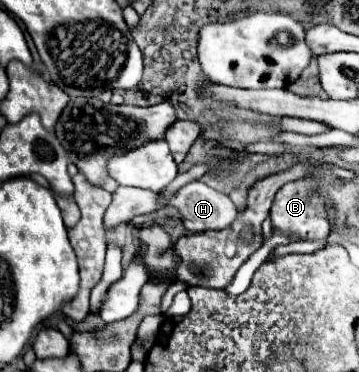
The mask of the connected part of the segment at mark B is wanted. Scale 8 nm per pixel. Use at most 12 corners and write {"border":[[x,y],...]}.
{"border":[[291,181],[271,207],[273,229],[301,241],[329,237],[315,181]]}

